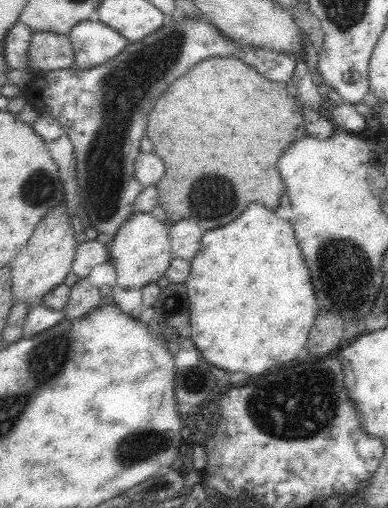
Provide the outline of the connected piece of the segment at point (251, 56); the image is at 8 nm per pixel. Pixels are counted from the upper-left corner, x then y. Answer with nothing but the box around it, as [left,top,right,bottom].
[25,17,298,238]

